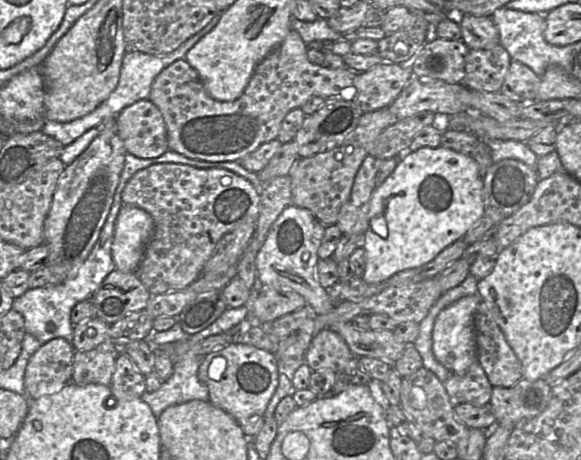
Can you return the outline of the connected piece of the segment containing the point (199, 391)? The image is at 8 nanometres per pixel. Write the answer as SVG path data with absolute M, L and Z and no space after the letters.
M185 354L173 360L174 371L154 392L144 392L140 397L147 403L156 418L169 406L192 400L209 401L209 391L198 379L202 355Z

